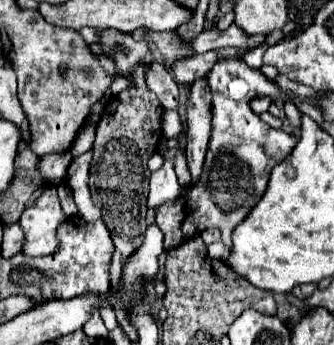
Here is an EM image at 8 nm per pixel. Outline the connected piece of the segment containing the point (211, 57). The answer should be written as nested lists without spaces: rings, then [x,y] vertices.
[[[225,47],[225,49],[217,49],[217,51],[207,51],[207,53],[201,53],[201,55],[193,55],[193,57],[185,57],[185,59],[179,59],[171,65],[171,73],[173,77],[181,83],[181,85],[191,85],[193,81],[205,77],[213,63],[217,61],[217,57],[241,57],[243,51],[239,49],[233,49],[233,47]]]

